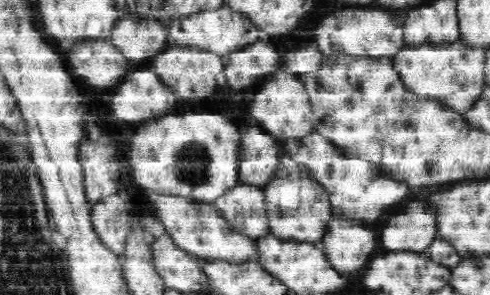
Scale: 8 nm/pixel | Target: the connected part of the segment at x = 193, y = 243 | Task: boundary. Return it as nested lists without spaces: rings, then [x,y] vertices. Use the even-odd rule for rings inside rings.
[[[160,195],[158,199],[158,213],[165,232],[173,242],[184,251],[190,251],[199,256],[202,261],[226,259],[230,262],[242,262],[244,259],[258,260],[256,246],[252,239],[244,237],[236,231],[230,231],[228,221],[216,213],[213,204],[200,203],[195,200],[186,200],[184,197],[166,197]]]

